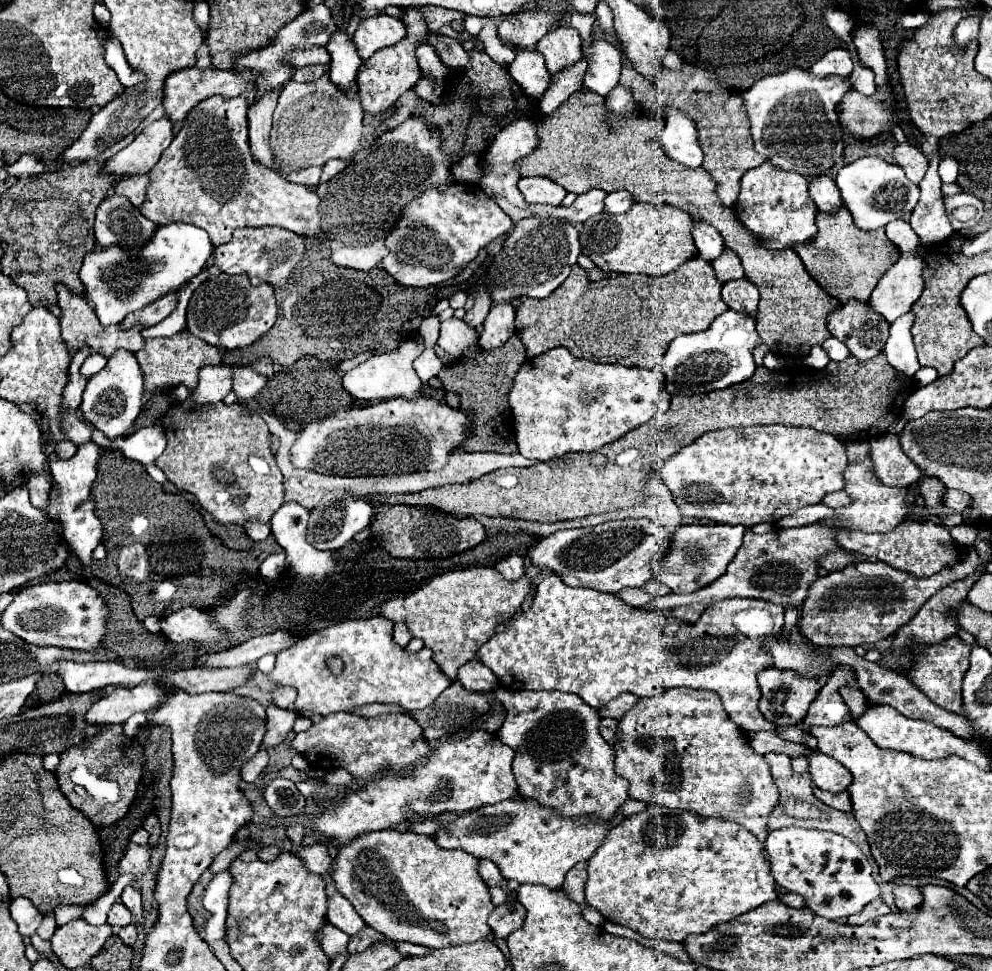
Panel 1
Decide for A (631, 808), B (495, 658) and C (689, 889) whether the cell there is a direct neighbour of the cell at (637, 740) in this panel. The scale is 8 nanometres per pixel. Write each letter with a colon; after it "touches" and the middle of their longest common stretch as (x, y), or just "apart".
A: touches (640, 800)
B: touches (702, 688)
C: touches (711, 816)

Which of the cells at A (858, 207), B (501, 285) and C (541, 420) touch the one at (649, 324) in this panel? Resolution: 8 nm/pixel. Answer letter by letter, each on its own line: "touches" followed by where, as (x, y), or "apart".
A: apart
B: touches (553, 291)
C: touches (576, 357)

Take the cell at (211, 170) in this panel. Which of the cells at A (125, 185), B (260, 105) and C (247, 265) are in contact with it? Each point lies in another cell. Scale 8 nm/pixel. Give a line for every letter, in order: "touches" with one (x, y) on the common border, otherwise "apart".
A: touches (145, 190)
B: touches (250, 144)
C: touches (259, 227)

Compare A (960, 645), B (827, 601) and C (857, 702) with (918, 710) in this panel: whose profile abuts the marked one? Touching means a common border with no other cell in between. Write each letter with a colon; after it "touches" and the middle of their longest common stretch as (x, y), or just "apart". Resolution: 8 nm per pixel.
A: touches (928, 697)
B: touches (842, 646)
C: touches (863, 694)

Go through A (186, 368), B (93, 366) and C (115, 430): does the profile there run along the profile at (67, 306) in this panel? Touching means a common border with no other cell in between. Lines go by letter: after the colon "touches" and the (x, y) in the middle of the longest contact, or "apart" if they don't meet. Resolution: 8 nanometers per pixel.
A: touches (141, 347)
B: touches (99, 353)
C: touches (123, 348)

